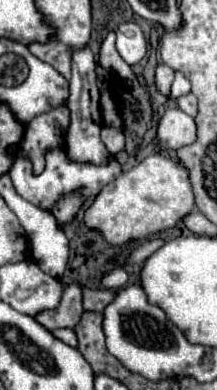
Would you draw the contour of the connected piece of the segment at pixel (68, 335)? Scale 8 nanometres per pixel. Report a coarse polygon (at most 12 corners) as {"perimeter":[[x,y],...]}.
{"perimeter":[[58,328],[52,332],[68,346],[78,346],[76,334],[70,328]]}

